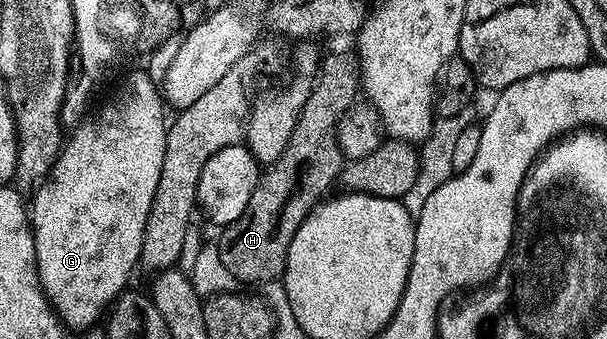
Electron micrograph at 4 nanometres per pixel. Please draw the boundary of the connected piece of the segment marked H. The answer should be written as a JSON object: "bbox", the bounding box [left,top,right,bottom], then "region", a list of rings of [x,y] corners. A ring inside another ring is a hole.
{"bbox":[216,53,361,284],"region":[[[356,53],[329,54],[320,59],[319,73],[309,89],[307,104],[301,109],[295,132],[291,132],[291,140],[283,156],[257,179],[256,186],[248,191],[243,213],[236,215],[220,231],[221,239],[216,239],[223,267],[234,275],[238,283],[268,284],[284,275],[287,252],[299,224],[303,224],[314,206],[330,193],[328,190],[333,182],[335,186],[341,177],[343,155],[337,139],[337,125],[353,103],[358,101],[361,89]],[[301,166],[317,167],[301,170]]]}

